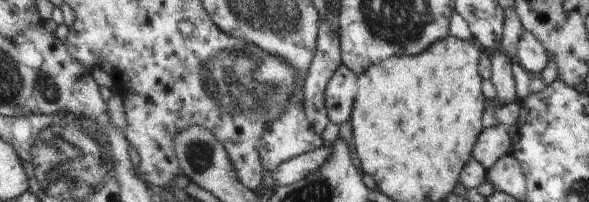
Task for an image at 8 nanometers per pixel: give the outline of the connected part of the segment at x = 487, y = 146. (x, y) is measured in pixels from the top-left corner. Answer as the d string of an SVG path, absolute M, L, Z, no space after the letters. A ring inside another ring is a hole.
M502 125L482 128L474 142L471 158L476 160L485 170L501 156L508 152L510 139L506 127Z

